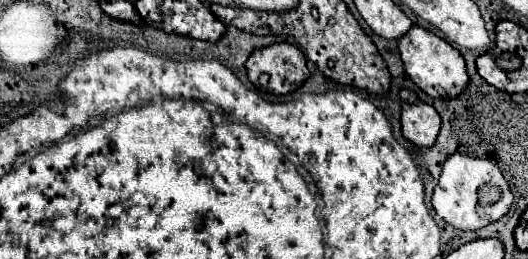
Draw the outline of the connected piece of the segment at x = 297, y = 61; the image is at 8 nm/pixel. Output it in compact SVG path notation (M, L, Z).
M287 42L259 48L247 60L247 76L257 88L261 74L269 74L267 92L289 94L309 78L307 58L297 46Z

